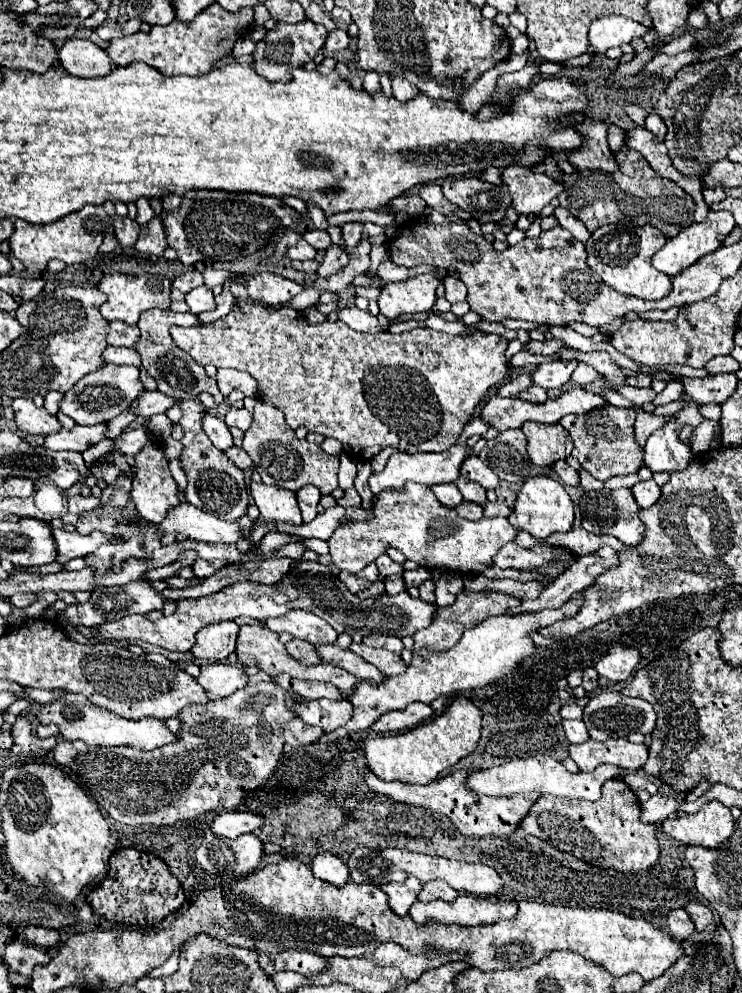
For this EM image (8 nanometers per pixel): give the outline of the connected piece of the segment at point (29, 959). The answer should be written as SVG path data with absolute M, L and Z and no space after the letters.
M12 942L12 944L6 944L4 962L12 970L16 970L18 974L32 976L32 968L36 964L48 964L50 956L46 952L42 952L40 948L26 946L26 944L20 944L20 942Z

